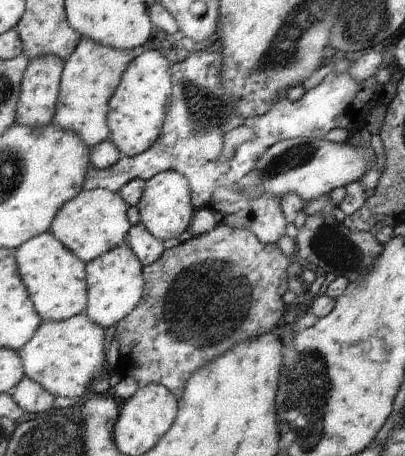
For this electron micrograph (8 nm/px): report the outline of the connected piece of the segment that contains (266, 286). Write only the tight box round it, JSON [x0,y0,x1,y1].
[114,224,290,399]

